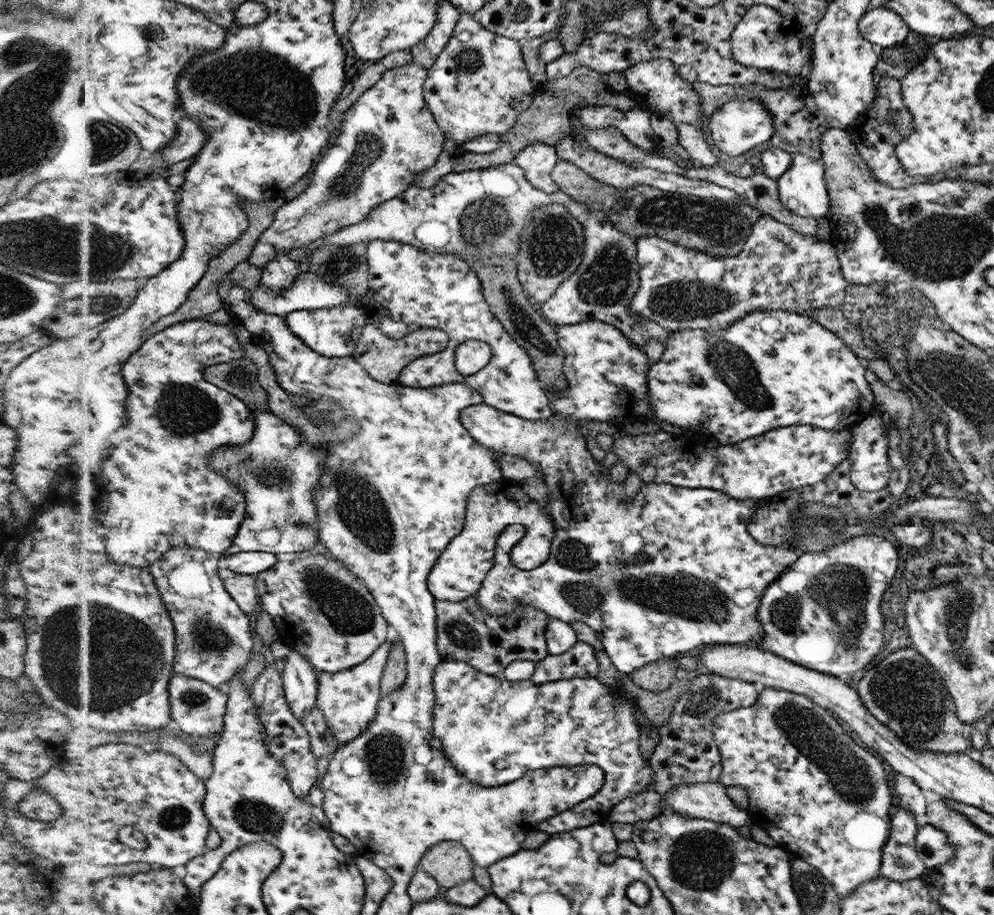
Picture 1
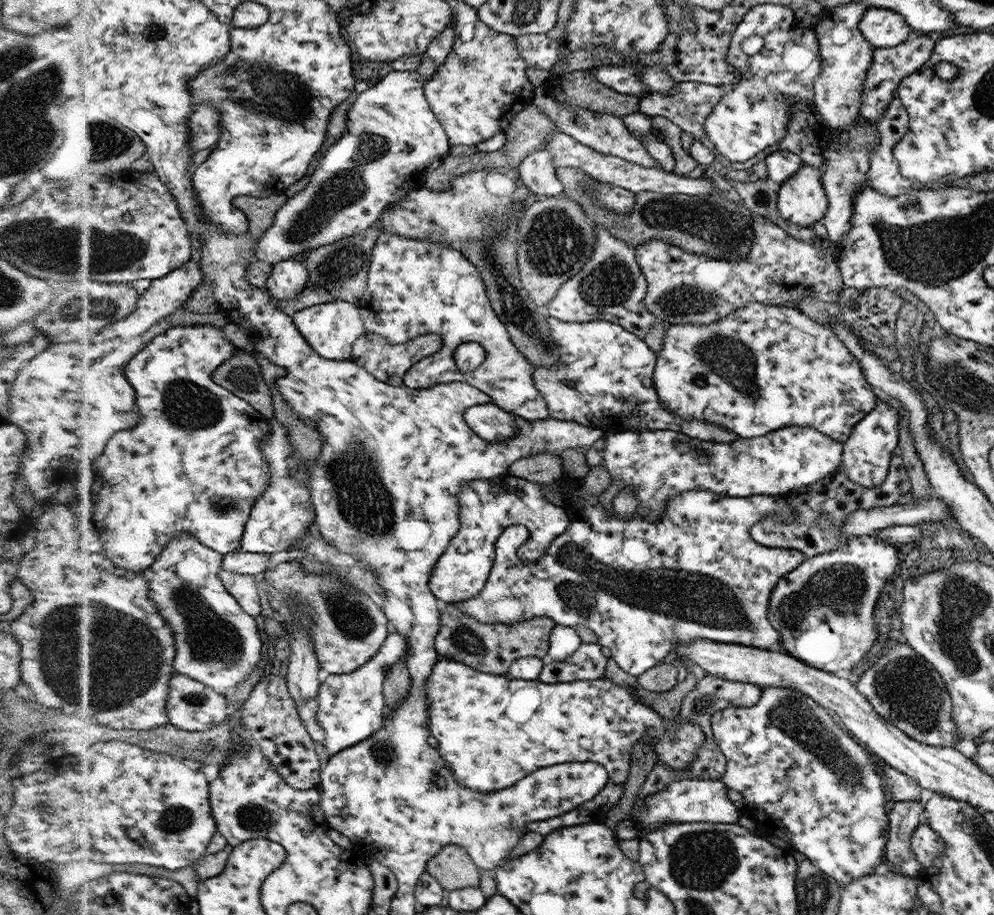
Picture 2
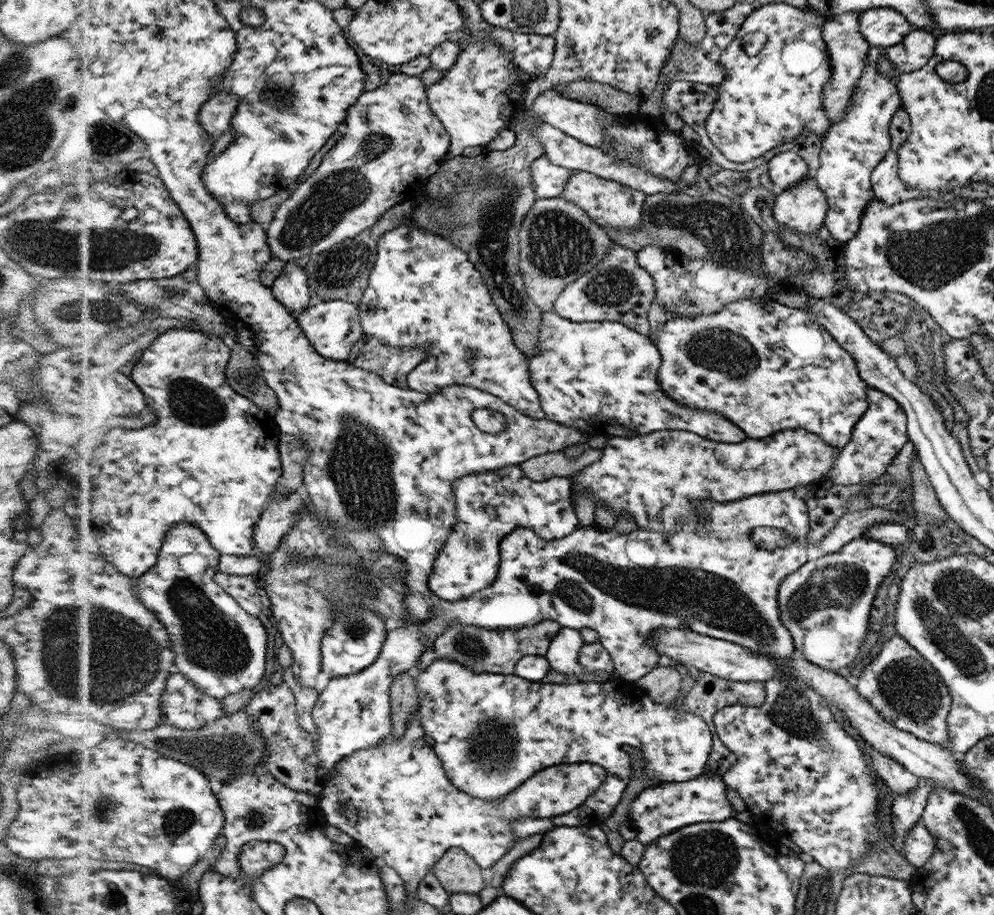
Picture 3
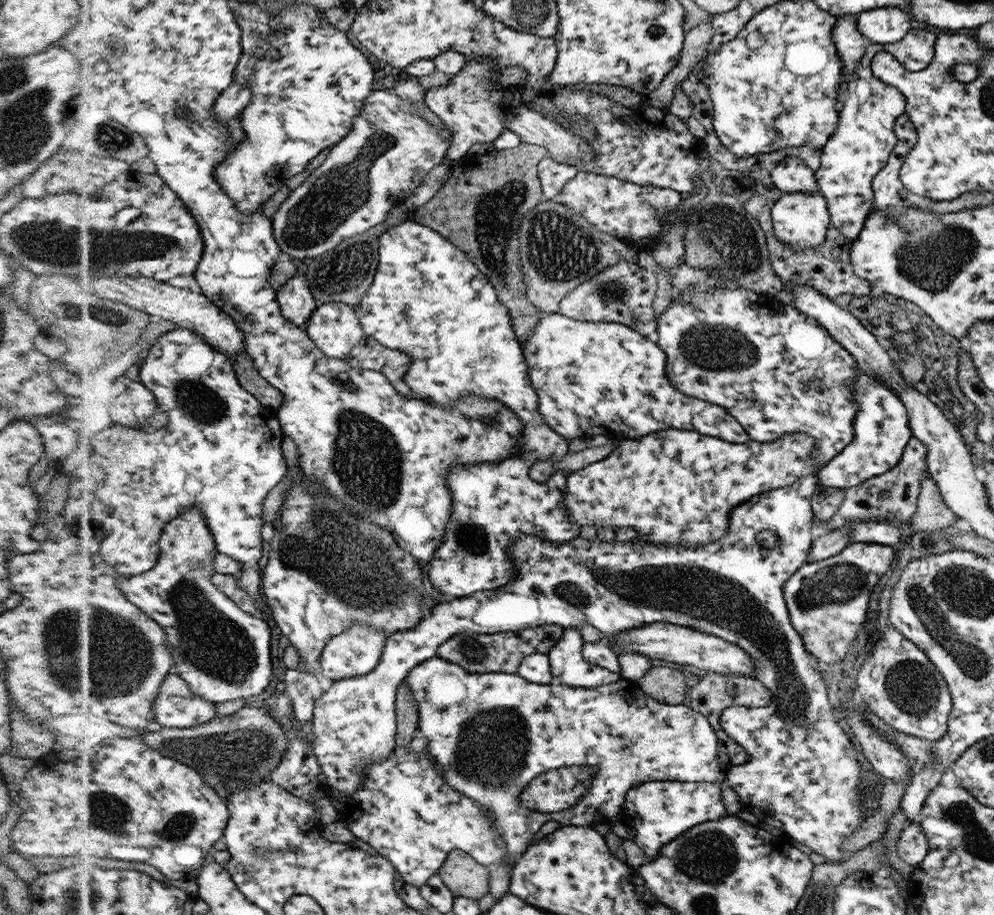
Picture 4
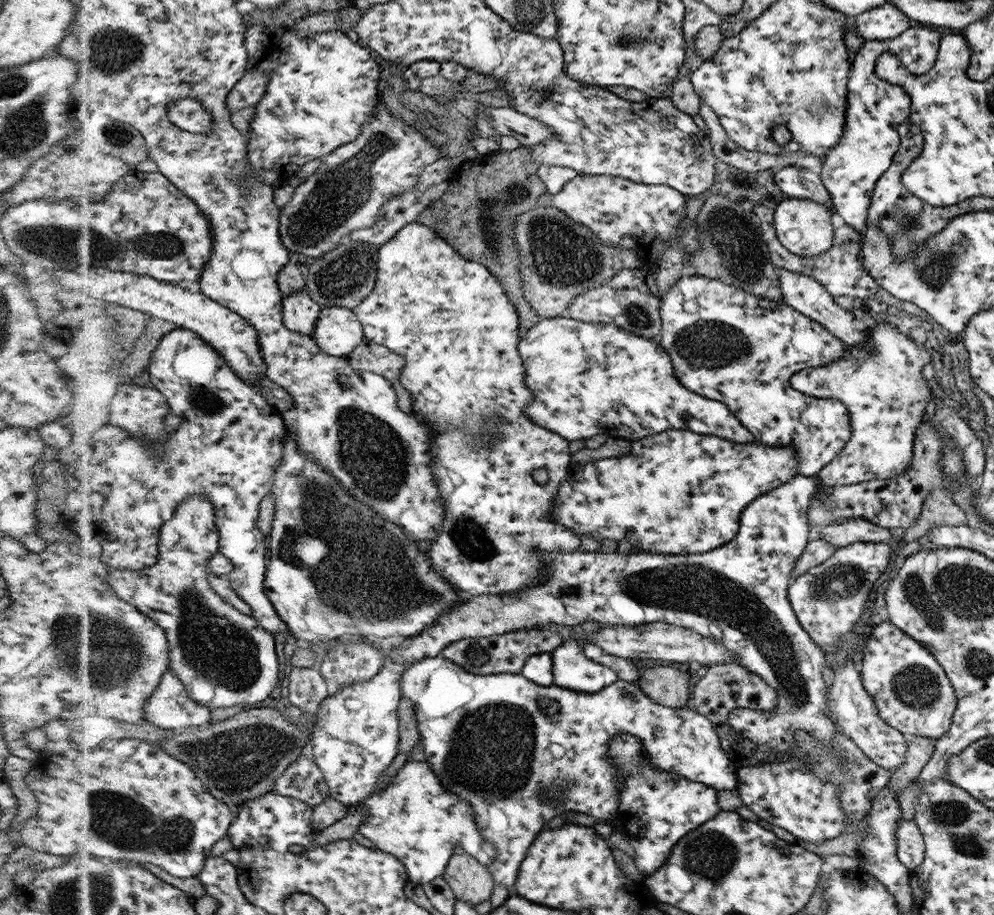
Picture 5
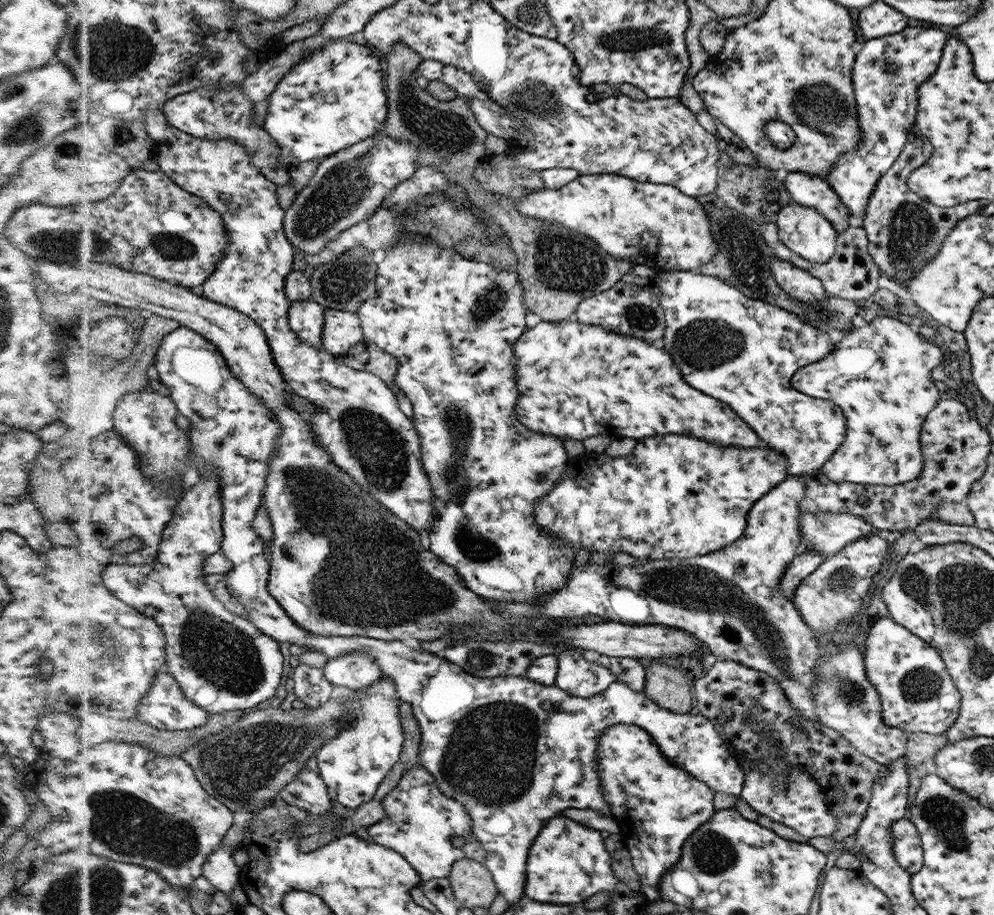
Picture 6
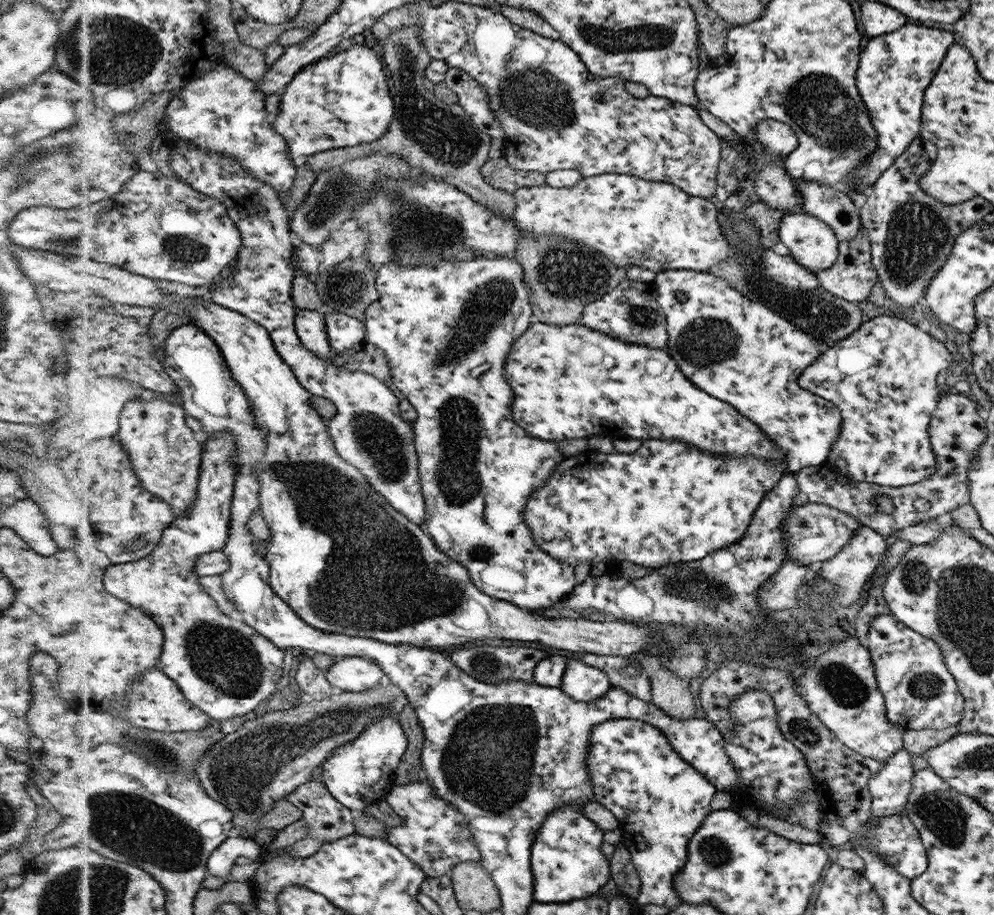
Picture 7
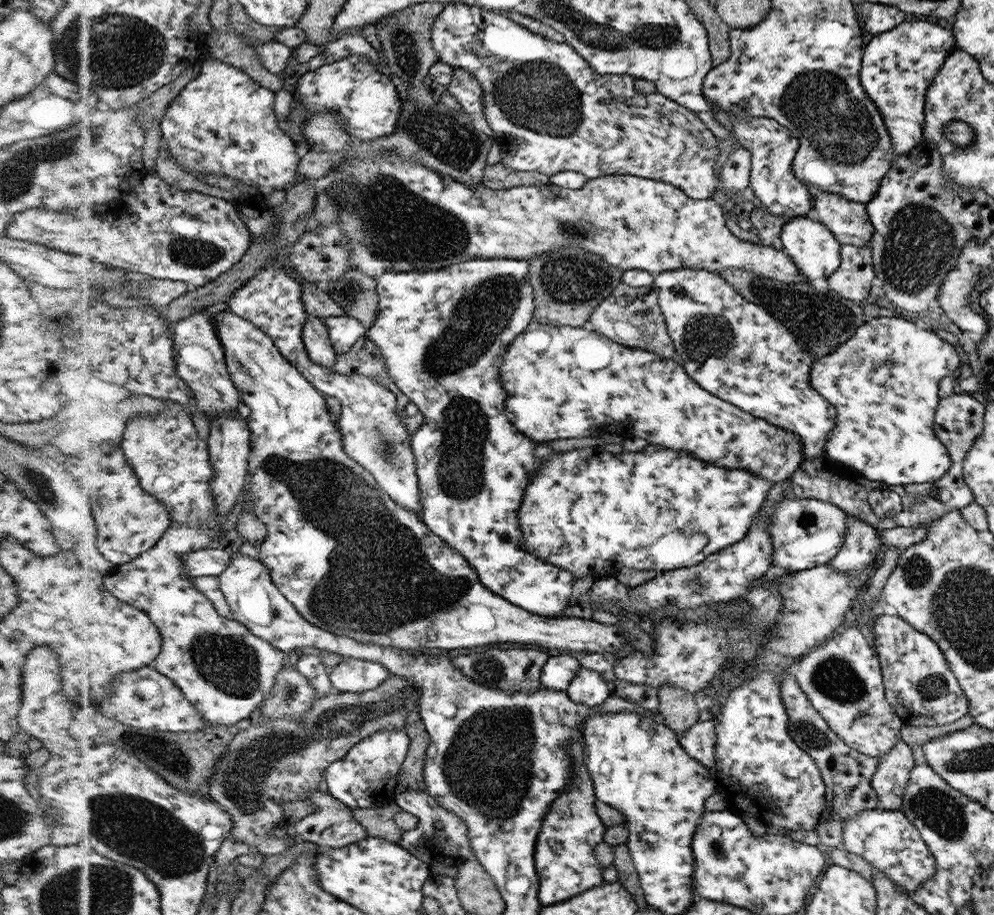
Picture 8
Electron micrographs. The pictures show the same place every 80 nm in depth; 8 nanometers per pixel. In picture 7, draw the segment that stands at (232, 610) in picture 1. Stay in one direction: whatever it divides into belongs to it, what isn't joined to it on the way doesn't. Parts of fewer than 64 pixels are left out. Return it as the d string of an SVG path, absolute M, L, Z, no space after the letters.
M224 432L220 436L217 436L217 438L212 438L208 441L204 452L203 474L201 476L201 483L199 484L199 493L197 494L195 509L192 509L191 513L178 518L178 520L174 521L170 525L170 528L164 533L163 541L150 556L128 564L106 563L105 573L105 585L112 594L115 594L118 598L121 598L126 602L131 602L132 606L142 609L146 614L155 618L156 622L163 627L166 642L162 662L159 664L160 670L166 672L168 676L179 683L180 689L184 692L184 695L186 695L194 705L204 710L204 712L207 712L213 719L225 720L224 722L230 721L231 718L234 717L246 717L247 719L252 717L254 710L256 710L260 704L266 703L267 700L270 700L274 693L279 690L278 684L280 684L280 680L282 680L282 676L284 676L284 664L286 664L286 652L283 648L280 648L280 646L277 646L275 642L272 642L271 638L260 634L260 631L256 630L256 627L250 626L250 624L248 624L245 620L234 618L223 611L220 603L204 588L204 585L201 582L201 576L197 570L197 562L200 560L200 557L203 557L205 554L211 552L222 551L228 544L230 538L231 520L234 514L236 481L238 481L239 478L240 459L238 459L238 453L238 434Z

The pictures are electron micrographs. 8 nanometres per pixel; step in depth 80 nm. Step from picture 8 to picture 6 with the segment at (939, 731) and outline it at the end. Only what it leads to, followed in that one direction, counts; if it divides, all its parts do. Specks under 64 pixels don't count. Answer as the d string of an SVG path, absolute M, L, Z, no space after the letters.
M908 733L905 756L907 770L911 772L915 766L924 764L927 760L933 760L935 754L947 743L946 734Z

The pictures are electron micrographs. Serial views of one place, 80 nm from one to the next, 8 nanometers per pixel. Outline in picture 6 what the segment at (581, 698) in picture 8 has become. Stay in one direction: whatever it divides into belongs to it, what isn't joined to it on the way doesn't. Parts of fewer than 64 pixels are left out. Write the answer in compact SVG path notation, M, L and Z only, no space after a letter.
M568 646L557 654L557 660L555 685L572 696L590 698L604 693L615 682L614 674L608 668L587 662L581 650Z

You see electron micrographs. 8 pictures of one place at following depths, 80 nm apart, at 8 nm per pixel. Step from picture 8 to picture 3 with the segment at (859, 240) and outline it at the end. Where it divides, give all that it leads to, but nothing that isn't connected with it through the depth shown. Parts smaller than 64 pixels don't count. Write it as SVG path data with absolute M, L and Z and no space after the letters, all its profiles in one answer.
M794 151L778 153L767 162L767 165L770 180L780 188L780 191L798 186L812 173L806 161Z

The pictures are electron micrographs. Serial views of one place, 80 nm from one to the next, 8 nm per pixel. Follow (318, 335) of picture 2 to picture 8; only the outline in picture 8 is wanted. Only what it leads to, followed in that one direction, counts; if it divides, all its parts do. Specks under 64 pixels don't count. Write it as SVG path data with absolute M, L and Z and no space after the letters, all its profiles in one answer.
M350 316L329 317L325 323L338 355L354 348L355 342L367 334L367 329L363 327L363 324Z

